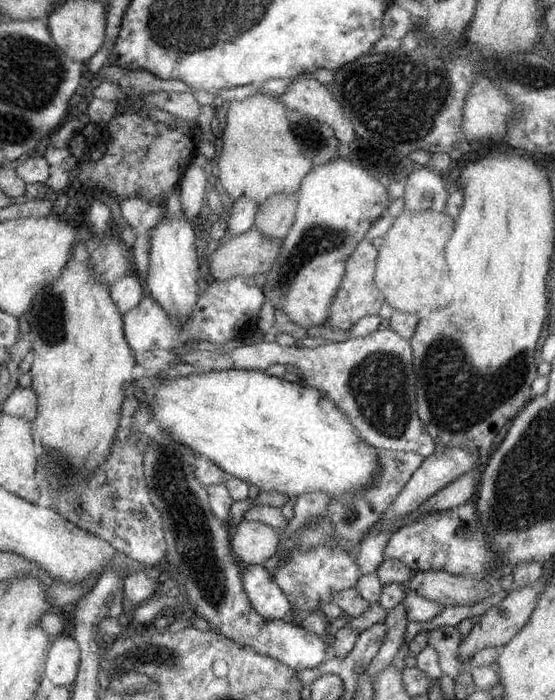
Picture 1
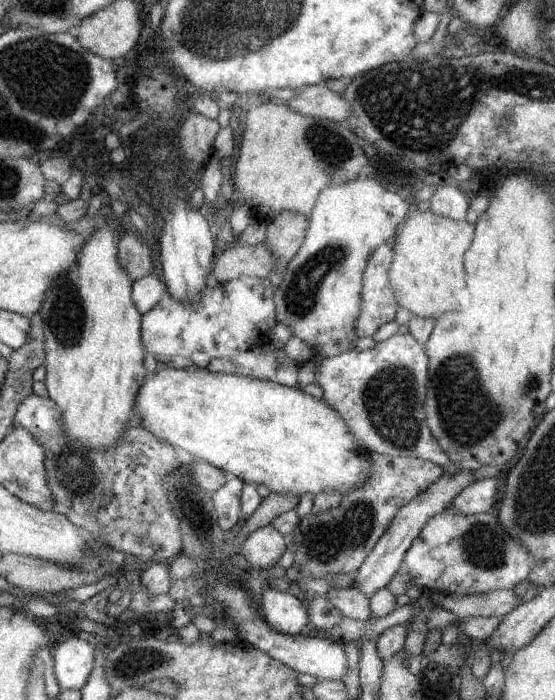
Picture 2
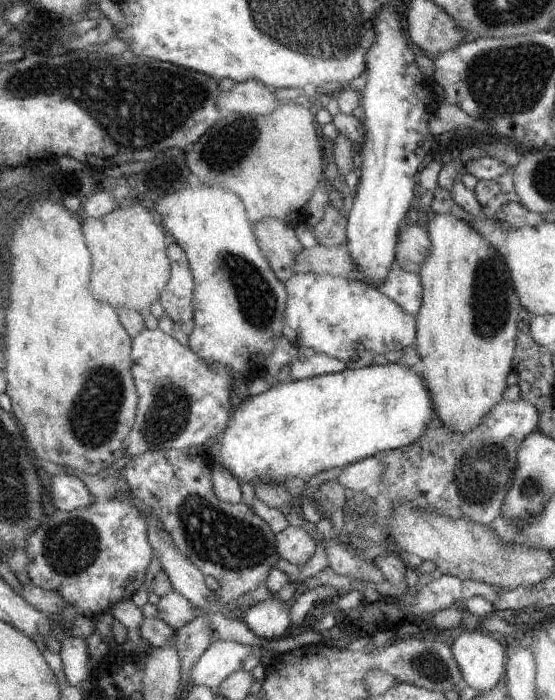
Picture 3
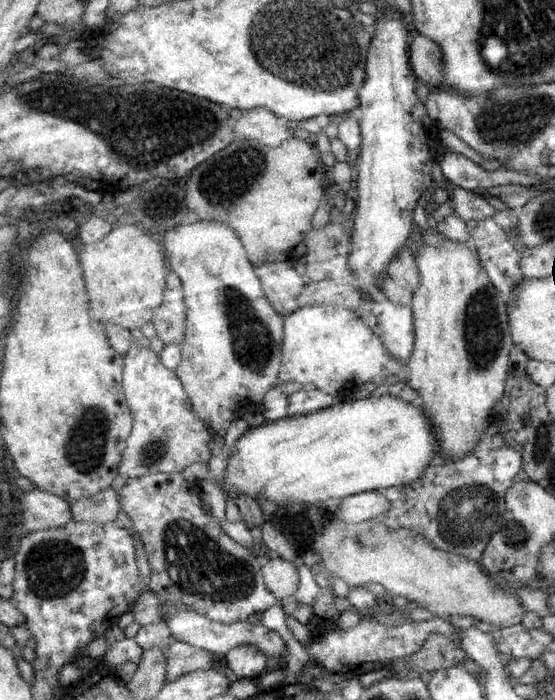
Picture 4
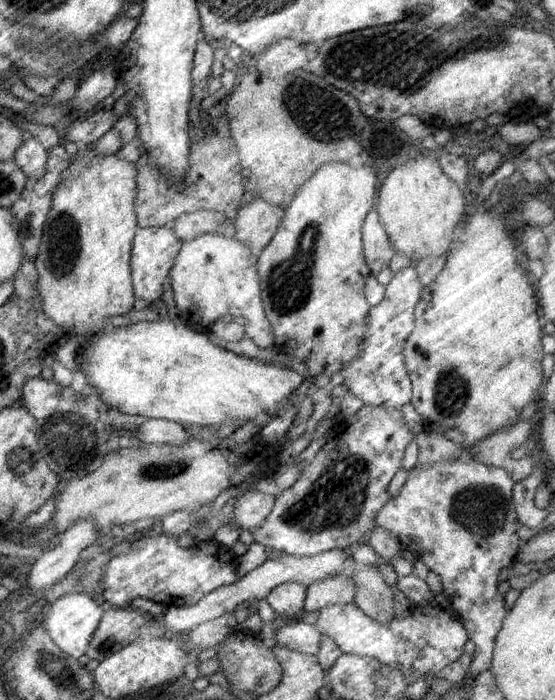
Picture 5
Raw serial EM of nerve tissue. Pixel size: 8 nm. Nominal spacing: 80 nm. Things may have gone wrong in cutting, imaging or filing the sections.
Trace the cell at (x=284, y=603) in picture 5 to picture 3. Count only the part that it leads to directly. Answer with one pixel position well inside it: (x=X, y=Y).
(x=267, y=620)

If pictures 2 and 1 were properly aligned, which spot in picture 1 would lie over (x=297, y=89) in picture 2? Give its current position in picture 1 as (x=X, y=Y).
(x=274, y=81)

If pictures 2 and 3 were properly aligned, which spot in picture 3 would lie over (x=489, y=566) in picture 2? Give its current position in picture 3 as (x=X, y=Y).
(x=65, y=566)

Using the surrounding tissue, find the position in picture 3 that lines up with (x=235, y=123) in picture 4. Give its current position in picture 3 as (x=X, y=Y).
(x=233, y=92)

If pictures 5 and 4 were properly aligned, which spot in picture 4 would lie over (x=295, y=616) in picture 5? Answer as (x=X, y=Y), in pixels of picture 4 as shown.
(x=237, y=682)

